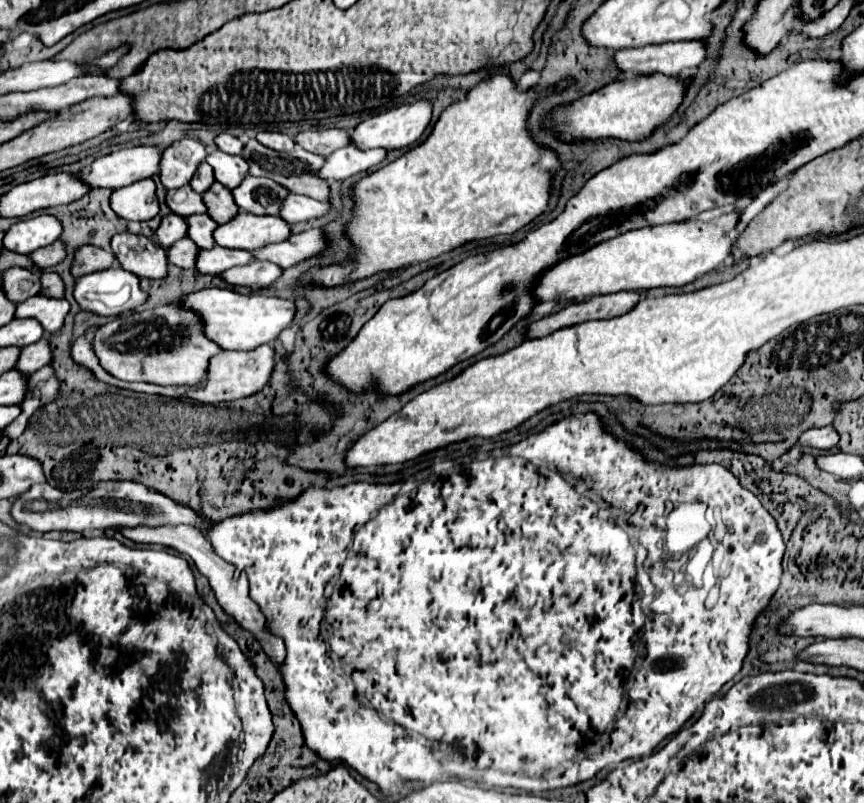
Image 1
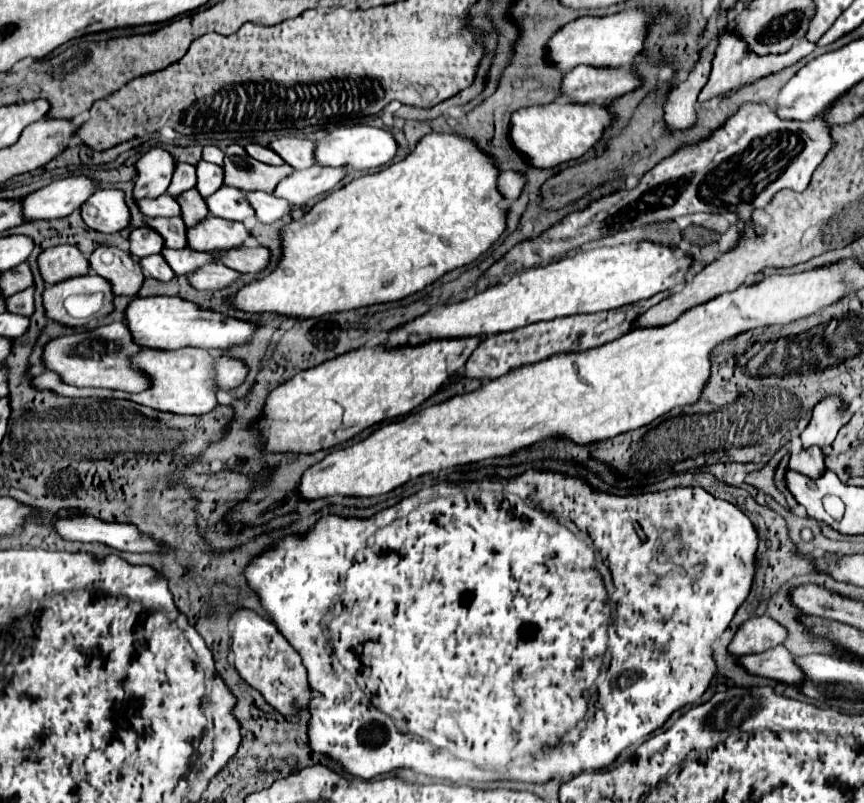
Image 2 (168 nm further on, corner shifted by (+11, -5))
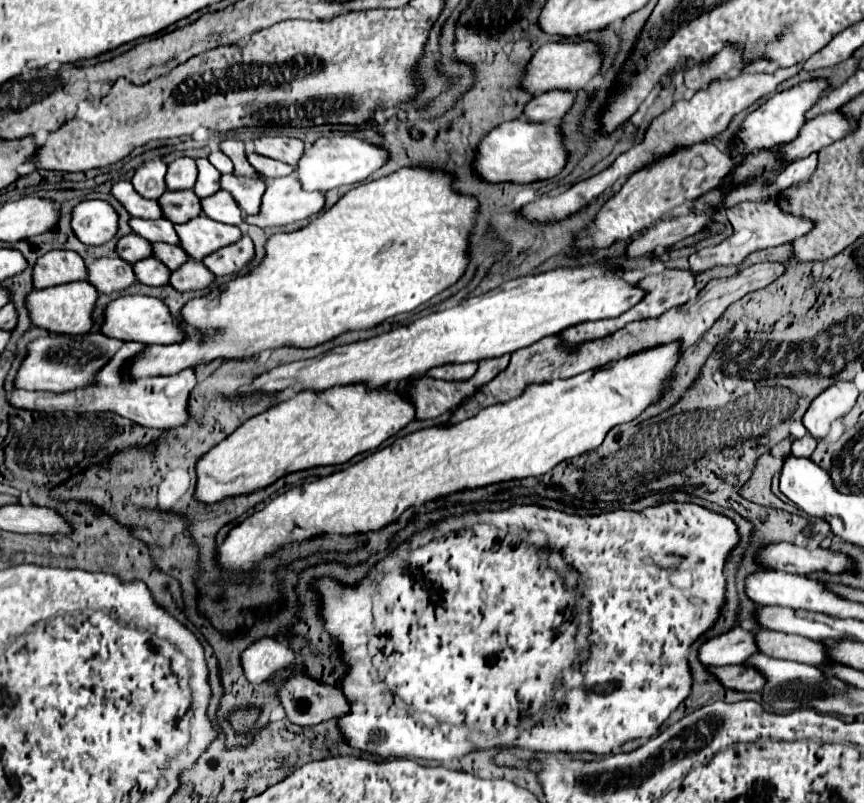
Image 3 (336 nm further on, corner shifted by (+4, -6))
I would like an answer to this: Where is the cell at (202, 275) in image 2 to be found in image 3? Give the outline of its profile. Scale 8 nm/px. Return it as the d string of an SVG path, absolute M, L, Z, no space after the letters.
M186 260L178 270L170 272L170 286L176 288L178 292L188 292L188 290L200 290L206 288L212 282L214 274L204 268L202 262L196 260Z

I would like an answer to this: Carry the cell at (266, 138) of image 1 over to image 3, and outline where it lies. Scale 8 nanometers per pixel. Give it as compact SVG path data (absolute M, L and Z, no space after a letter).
M246 152L246 156L248 156L248 162L252 164L252 168L256 168L256 172L260 172L260 176L266 180L288 176L294 172L292 166L278 162L278 160L272 160L272 158L266 158L266 156L260 156L256 152Z

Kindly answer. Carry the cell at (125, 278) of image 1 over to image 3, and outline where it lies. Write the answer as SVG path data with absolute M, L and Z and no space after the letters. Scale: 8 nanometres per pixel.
M70 282L70 284L44 288L44 290L32 290L24 302L26 302L32 326L38 326L56 334L78 336L78 334L86 334L92 326L92 310L94 310L96 298L98 298L98 292L90 282Z

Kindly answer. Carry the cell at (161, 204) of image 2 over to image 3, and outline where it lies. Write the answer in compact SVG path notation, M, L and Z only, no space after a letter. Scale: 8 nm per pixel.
M116 182L112 186L112 196L128 210L130 216L138 216L138 218L162 218L160 206L156 200L146 200L142 198L130 182Z

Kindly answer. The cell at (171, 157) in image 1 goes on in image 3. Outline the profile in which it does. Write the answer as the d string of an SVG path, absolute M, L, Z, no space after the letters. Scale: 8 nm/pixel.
M152 160L142 164L130 182L136 188L136 192L140 192L140 196L158 200L166 190L164 176L166 176L166 164L162 160Z

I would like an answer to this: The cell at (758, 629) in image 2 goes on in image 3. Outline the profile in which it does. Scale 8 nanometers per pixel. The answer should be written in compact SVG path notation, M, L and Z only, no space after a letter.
M732 628L720 636L708 638L698 648L698 660L704 666L726 666L726 664L742 664L750 654L754 654L756 642L754 634L744 632L742 628Z

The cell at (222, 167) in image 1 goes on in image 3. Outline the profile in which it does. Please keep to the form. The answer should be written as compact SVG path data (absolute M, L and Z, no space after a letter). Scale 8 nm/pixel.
M198 158L196 160L196 168L198 168L198 178L194 184L194 192L198 198L206 198L212 196L214 192L220 190L220 172L206 160L206 158Z

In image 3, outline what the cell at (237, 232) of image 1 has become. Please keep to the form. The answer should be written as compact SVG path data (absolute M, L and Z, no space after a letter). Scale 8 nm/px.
M206 216L192 218L186 224L176 224L174 228L180 236L180 246L194 260L202 260L210 252L216 252L240 238L240 228L218 224Z

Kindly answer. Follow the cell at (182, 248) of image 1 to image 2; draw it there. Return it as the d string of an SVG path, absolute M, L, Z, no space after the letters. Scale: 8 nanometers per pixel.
M149 255L149 257L143 257L141 259L141 267L143 267L143 271L145 271L145 275L151 275L151 277L155 277L155 279L159 279L159 281L169 281L169 279L173 279L173 269L165 263L165 257L163 255Z

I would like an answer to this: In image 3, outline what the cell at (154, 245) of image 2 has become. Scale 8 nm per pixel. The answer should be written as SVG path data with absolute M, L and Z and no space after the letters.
M128 234L128 236L120 238L116 250L118 250L118 256L122 260L128 260L130 264L134 264L134 262L138 262L142 258L152 256L150 242L144 240L144 238L140 238L140 236L134 236L134 234Z

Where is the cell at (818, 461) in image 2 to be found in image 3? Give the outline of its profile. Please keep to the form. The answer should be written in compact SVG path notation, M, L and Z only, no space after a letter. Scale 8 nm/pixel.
M804 436L800 440L794 440L792 442L792 454L794 456L804 456L804 458L810 458L810 454L816 450L816 440L812 436Z

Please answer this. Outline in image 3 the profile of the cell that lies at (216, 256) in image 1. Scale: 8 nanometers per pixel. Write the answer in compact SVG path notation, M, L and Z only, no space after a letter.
M162 242L152 244L152 256L156 256L156 260L160 260L170 270L180 268L188 260L186 252L180 246L170 246L170 244L162 244Z

